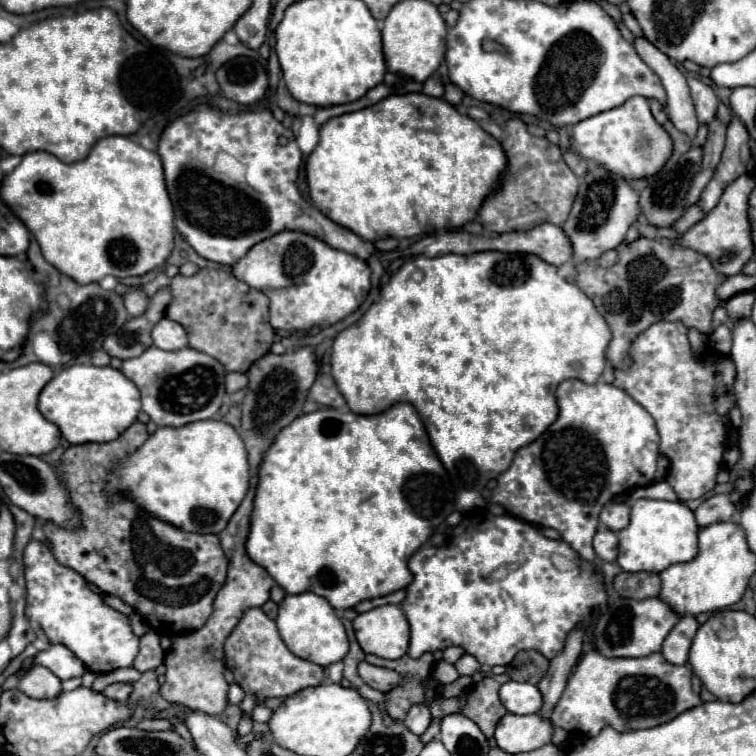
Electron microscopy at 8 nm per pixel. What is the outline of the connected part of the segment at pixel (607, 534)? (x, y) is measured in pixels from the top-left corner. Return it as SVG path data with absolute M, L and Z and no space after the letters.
M600 527L594 535L594 551L600 561L616 561L618 557L618 535L606 527Z

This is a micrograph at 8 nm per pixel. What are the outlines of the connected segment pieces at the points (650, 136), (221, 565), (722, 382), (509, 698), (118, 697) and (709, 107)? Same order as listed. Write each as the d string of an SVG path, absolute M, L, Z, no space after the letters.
M642 95L624 101L620 107L592 115L572 127L572 149L604 167L610 175L618 175L624 181L650 181L660 173L674 151L672 137L650 113L650 101Z
M134 421L118 439L108 443L82 443L82 445L70 445L60 463L60 477L62 483L70 495L70 505L76 509L82 517L80 525L76 529L64 529L52 521L46 521L42 525L42 531L46 539L52 545L52 553L58 563L64 567L70 567L78 571L88 583L96 585L100 591L114 595L128 603L136 613L148 623L150 629L154 629L158 635L182 635L190 633L206 619L210 617L214 595L220 591L220 587L226 581L226 567L228 559L224 557L220 549L220 541L216 535L200 535L200 533L186 533L182 529L176 529L170 523L164 523L146 511L142 511L132 501L126 501L124 497L112 497L108 499L104 493L106 475L112 469L112 465L118 459L124 459L126 453L136 451L144 441L148 439L146 425L140 421Z
M670 321L646 329L632 343L630 359L632 365L628 369L616 369L614 385L622 387L654 417L660 435L660 453L670 461L666 481L676 491L678 499L688 501L704 497L716 485L722 453L728 443L728 413L736 405L732 395L736 377L732 359L714 357L712 365L704 365L704 361L690 351L688 329L682 323Z
M508 681L500 687L500 701L514 715L530 715L540 711L542 693L536 685Z
M112 683L104 689L104 695L108 699L114 699L114 701L126 701L128 695L132 693L132 685L130 683Z
M688 79L690 91L692 91L692 99L696 105L696 113L698 113L698 123L712 123L716 119L716 109L718 109L718 99L716 93L712 91L710 85L706 85L700 79Z

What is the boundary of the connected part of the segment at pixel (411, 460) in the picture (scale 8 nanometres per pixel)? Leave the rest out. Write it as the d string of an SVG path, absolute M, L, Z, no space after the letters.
M396 403L394 407L386 409L380 415L356 415L352 411L340 411L340 409L318 409L314 413L306 413L294 419L274 437L272 445L266 449L262 463L258 467L258 487L254 495L246 553L254 563L264 567L286 593L296 595L312 591L324 597L332 605L332 609L350 609L360 601L382 597L398 589L406 589L410 585L410 571L406 567L406 559L410 559L410 555L428 541L428 537L432 535L432 527L444 521L446 511L448 515L452 513L452 503L454 503L452 485L446 475L446 469L442 467L442 463L438 463L438 457L430 447L426 429L422 427L422 421L418 419L418 413L414 411L414 407L410 407L410 403Z

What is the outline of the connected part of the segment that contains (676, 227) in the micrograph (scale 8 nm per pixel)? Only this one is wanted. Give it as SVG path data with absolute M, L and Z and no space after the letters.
M692 205L692 207L686 209L686 213L684 213L678 221L674 221L674 223L670 225L670 229L676 231L676 233L684 233L684 231L688 231L694 223L698 223L700 219L702 219L700 207L698 207L698 205Z

